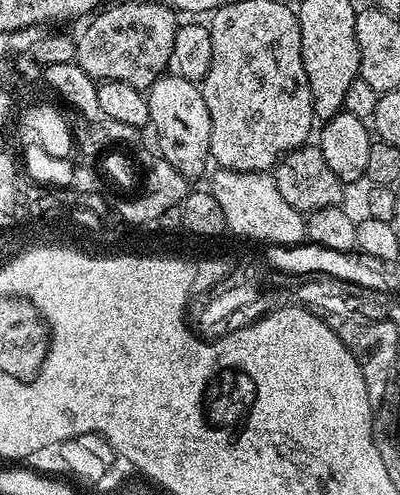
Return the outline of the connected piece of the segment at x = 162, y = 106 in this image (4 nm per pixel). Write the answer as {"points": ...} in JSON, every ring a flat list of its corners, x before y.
{"points":[[166,72,155,80,155,84,147,91,149,100,149,126,157,133,157,146,160,157,175,168,175,172,184,178,196,180,205,170,205,165,210,165,209,149,211,148,211,116,207,116,207,100,203,100,201,87,198,83,183,79,174,72]]}

